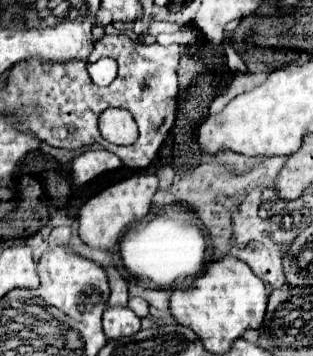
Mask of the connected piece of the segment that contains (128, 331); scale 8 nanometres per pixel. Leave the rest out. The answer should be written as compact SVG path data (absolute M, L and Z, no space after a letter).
M106 307L102 325L108 339L130 337L140 331L140 317L128 307Z

